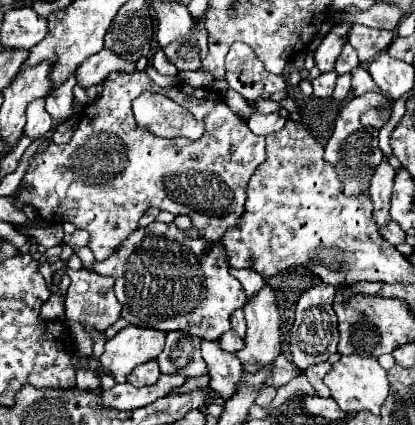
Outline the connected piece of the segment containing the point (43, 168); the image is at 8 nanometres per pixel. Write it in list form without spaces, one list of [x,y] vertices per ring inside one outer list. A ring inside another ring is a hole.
[[[145,71],[111,73],[103,87],[105,89],[101,97],[85,105],[71,141],[65,145],[57,145],[51,141],[41,155],[31,159],[31,165],[19,187],[17,203],[33,205],[39,211],[39,215],[47,221],[69,221],[75,227],[89,231],[89,249],[93,251],[97,261],[105,261],[107,257],[111,257],[111,253],[115,253],[121,241],[125,241],[127,235],[131,235],[137,229],[137,221],[149,207],[157,207],[173,215],[189,215],[193,227],[199,229],[201,237],[207,239],[209,247],[221,241],[225,231],[239,223],[239,217],[243,215],[247,181],[251,179],[251,173],[255,173],[257,165],[261,165],[267,157],[265,137],[255,135],[247,127],[247,121],[231,113],[231,109],[225,105],[219,93],[209,87],[197,89],[187,83],[177,83],[175,87],[163,89],[155,85]],[[143,91],[155,91],[173,97],[173,101],[191,111],[197,121],[205,123],[203,137],[197,141],[183,137],[161,139],[143,131],[135,123],[131,111],[131,101],[139,97]]]

